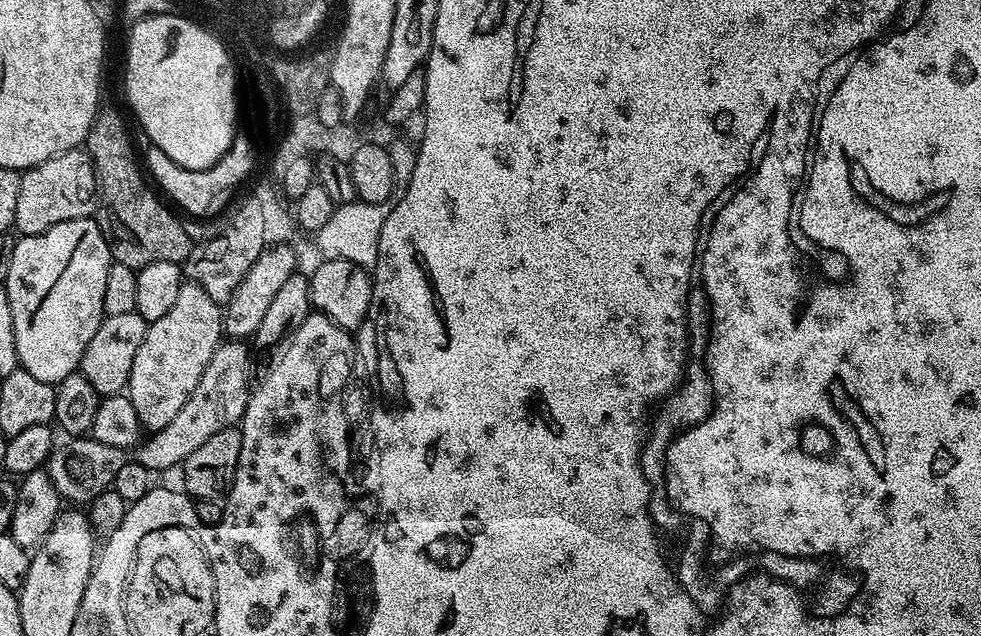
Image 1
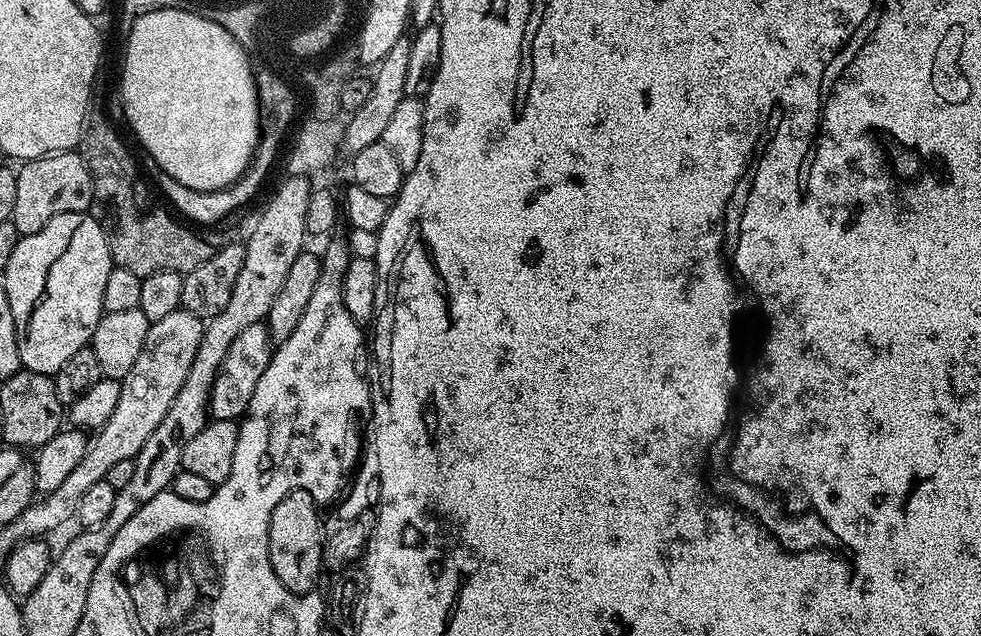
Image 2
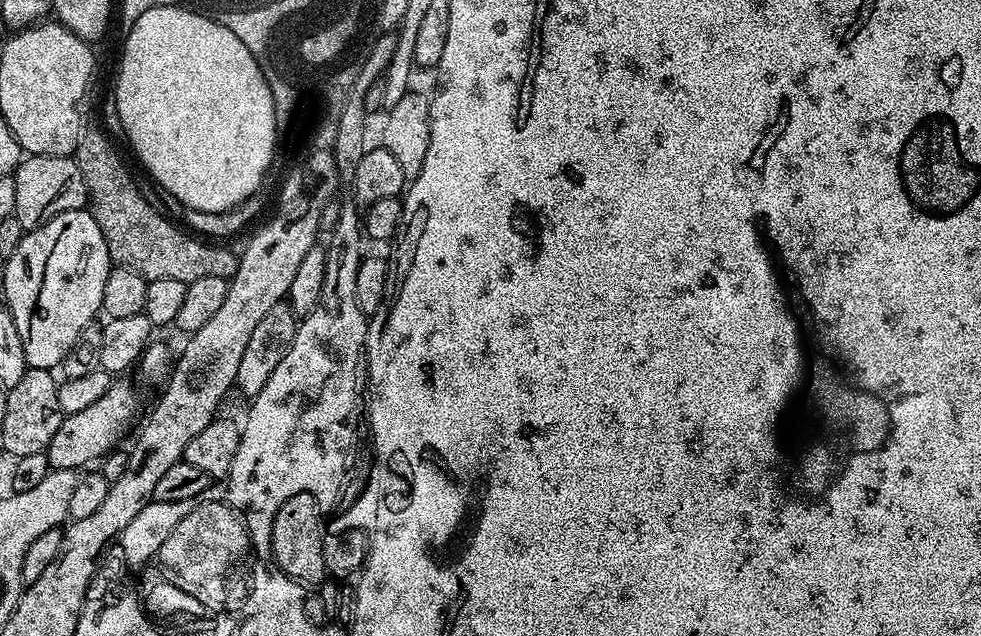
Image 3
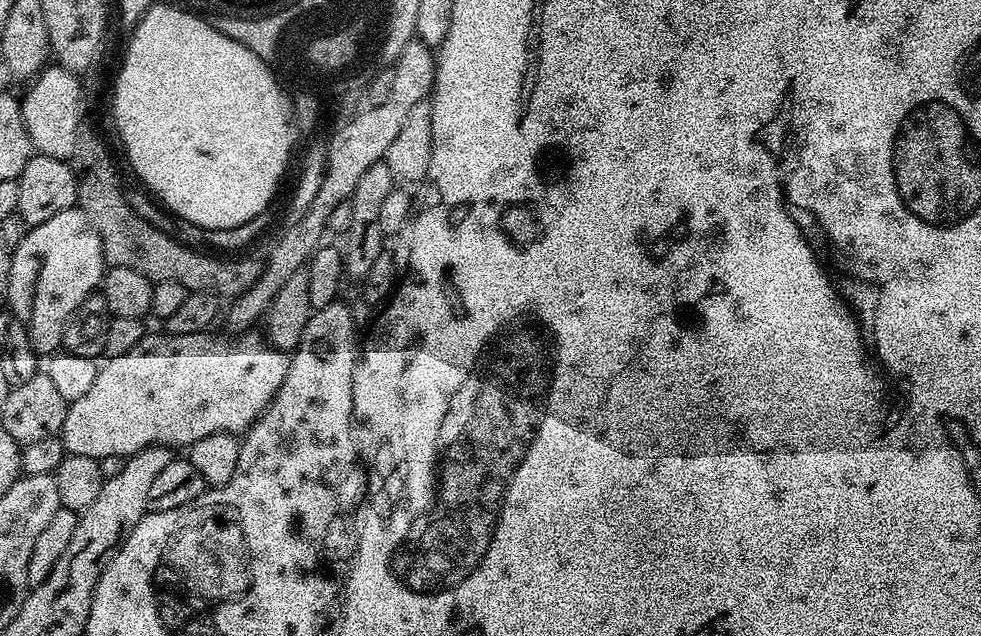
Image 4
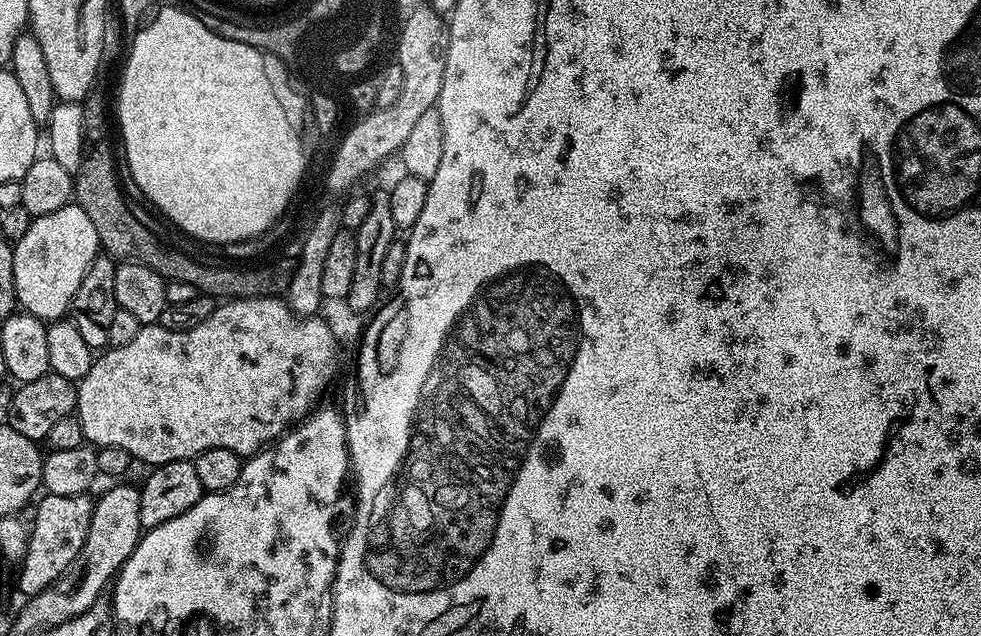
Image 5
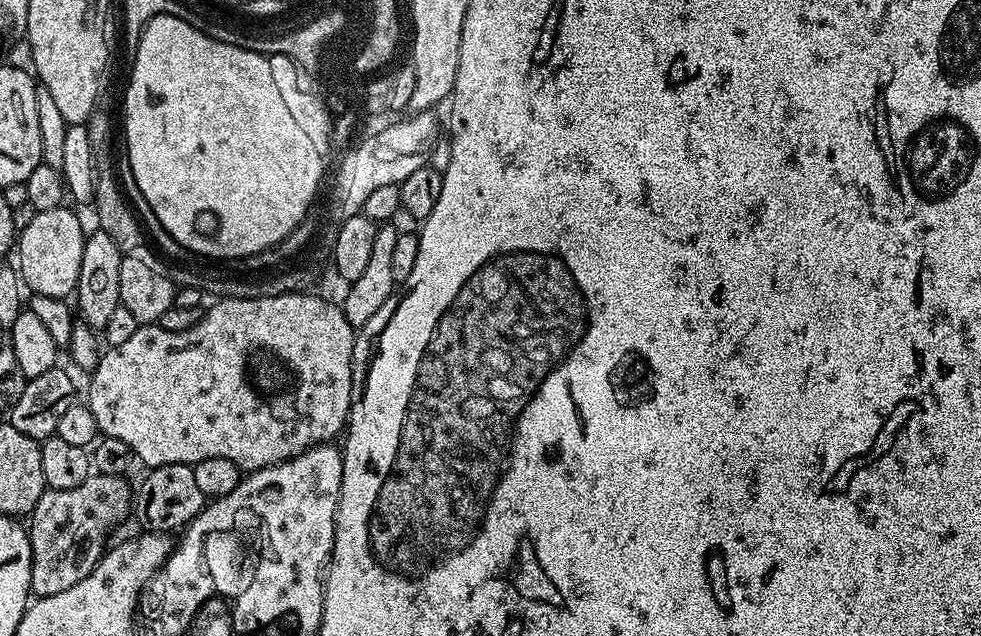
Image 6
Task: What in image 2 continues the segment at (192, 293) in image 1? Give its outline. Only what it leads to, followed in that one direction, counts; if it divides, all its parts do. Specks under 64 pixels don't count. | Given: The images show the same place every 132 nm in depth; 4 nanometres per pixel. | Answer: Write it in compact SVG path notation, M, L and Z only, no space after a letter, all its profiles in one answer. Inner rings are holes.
M177 310L174 314L166 314L166 318L149 323L146 342L142 342L142 354L138 354L138 362L134 362L134 366L130 366L130 374L126 374L120 381L118 406L114 406L114 414L110 416L110 422L91 437L82 462L78 462L78 466L74 466L74 470L70 470L70 478L66 478L66 482L62 482L62 486L58 486L58 490L47 493L46 498L40 498L33 502L17 518L15 523L17 529L21 528L24 534L44 534L47 528L62 527L68 519L71 521L75 517L76 507L82 494L86 494L86 490L90 490L90 486L94 486L94 482L104 479L110 466L116 465L117 462L136 459L146 438L150 438L150 434L154 434L154 426L158 426L158 422L162 422L162 418L166 418L174 398L178 398L178 392L182 390L182 384L186 382L190 368L194 366L194 358L198 354L204 334L204 325L205 321L201 320L199 316L183 310Z

